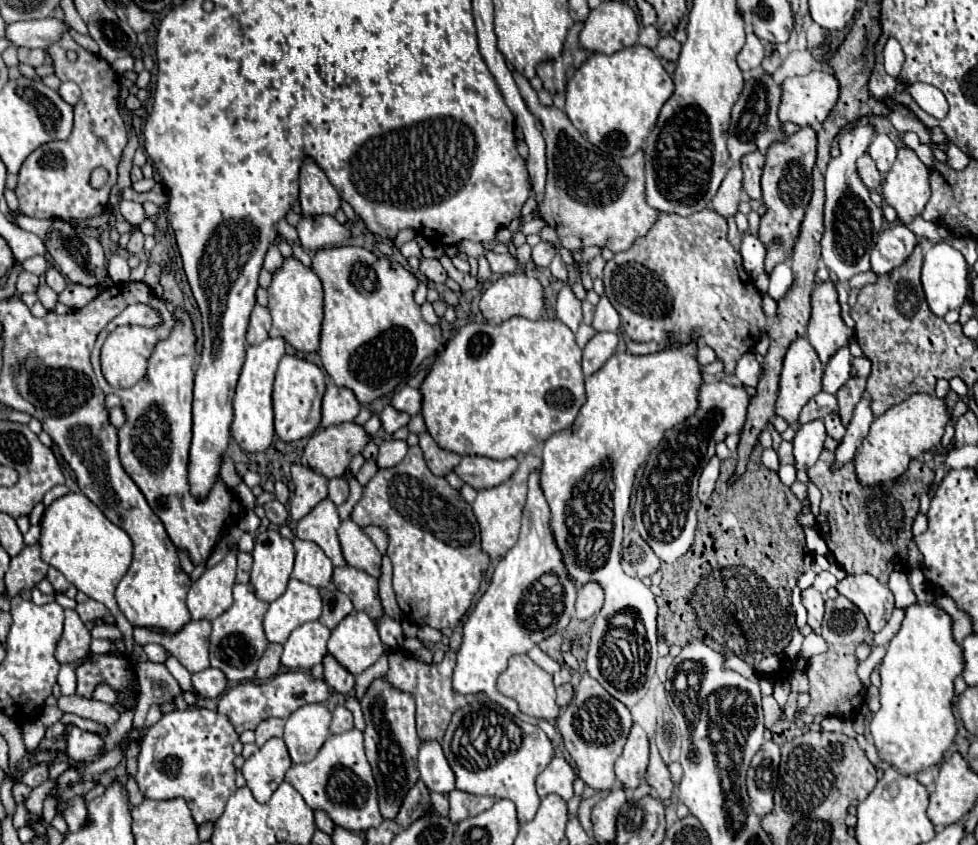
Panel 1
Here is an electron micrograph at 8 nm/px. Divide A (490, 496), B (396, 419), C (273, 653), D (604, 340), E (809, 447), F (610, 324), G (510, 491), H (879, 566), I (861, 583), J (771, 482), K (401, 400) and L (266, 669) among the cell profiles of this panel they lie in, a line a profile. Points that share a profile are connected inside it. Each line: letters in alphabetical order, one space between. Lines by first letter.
A G
B
C L
D
E
F
H
I
J
K

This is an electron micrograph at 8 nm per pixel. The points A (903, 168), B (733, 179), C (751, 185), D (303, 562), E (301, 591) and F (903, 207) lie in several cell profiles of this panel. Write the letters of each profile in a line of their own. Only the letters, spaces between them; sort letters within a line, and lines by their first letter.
A F
B
C
D
E

